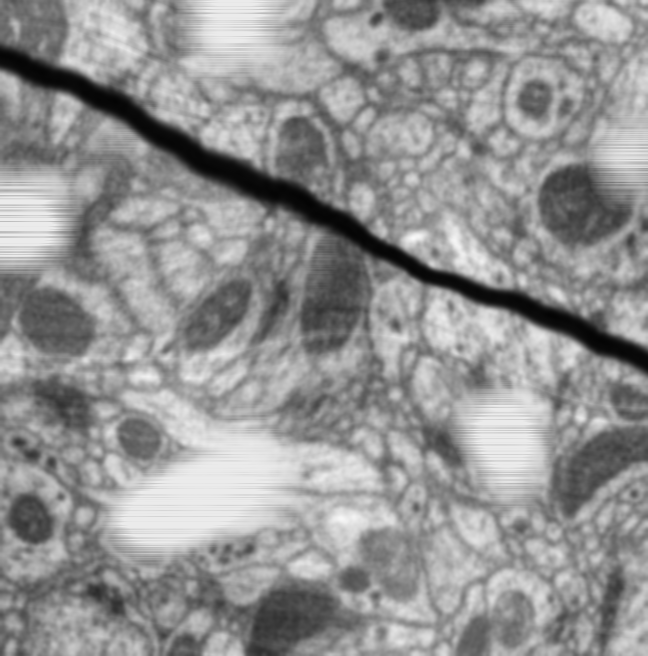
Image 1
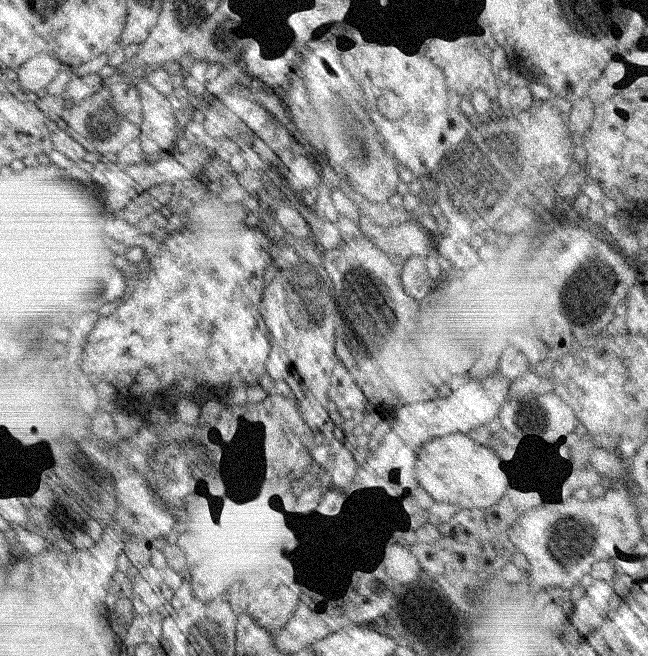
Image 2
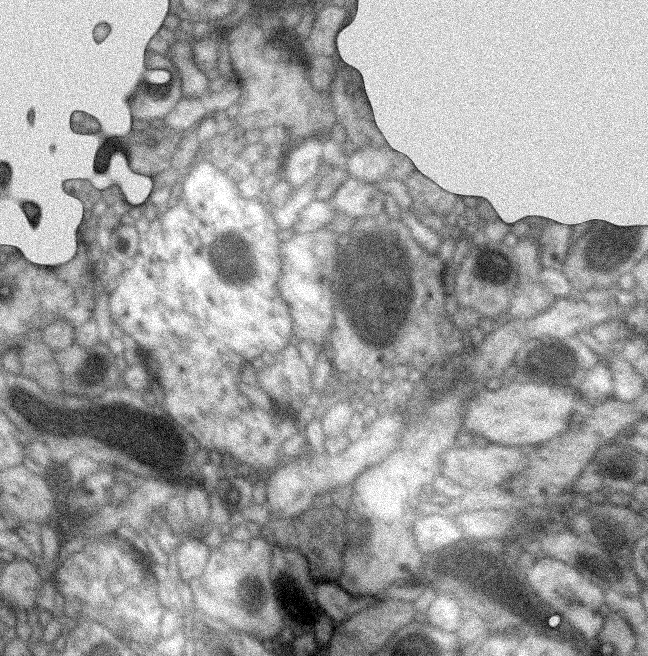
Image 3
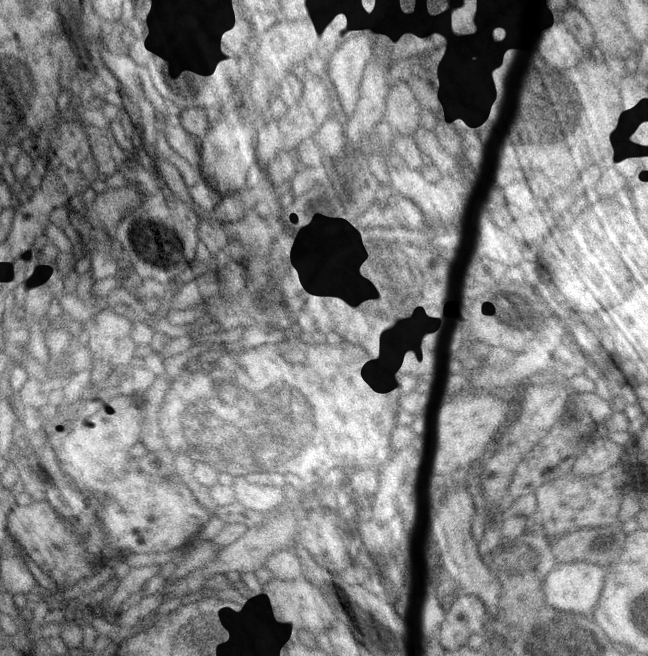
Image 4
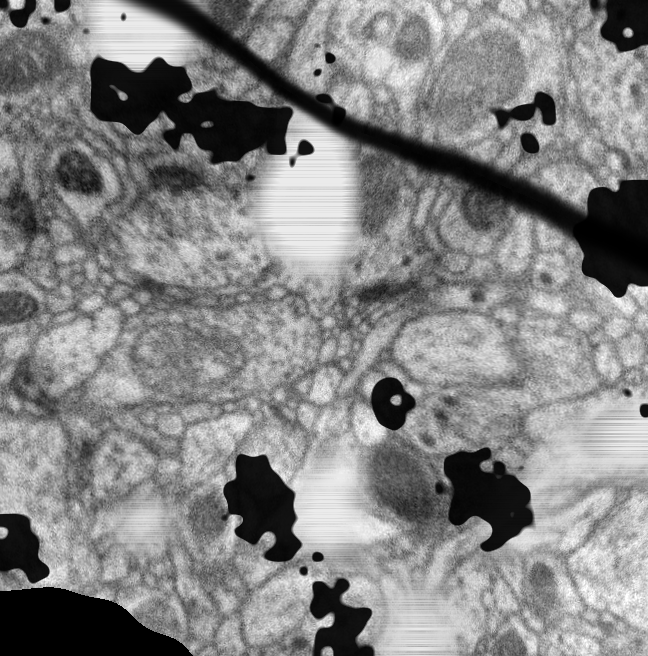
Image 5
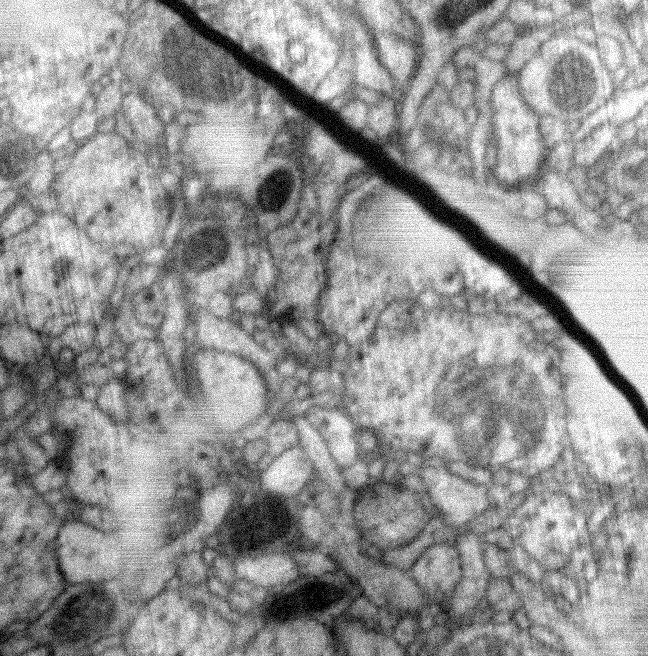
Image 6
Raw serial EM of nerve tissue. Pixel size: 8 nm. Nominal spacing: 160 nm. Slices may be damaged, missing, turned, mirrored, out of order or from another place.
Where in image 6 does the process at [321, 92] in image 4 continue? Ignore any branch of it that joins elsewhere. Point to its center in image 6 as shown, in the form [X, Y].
[446, 122]

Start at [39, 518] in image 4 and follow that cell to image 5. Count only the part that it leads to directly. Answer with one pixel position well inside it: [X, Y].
[18, 481]

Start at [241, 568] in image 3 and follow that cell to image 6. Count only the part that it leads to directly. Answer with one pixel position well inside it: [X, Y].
[438, 571]

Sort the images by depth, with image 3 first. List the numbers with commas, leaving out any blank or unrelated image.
3, 1, 2, 5, 6, 4

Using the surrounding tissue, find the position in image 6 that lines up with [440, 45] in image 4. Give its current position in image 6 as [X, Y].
[314, 41]

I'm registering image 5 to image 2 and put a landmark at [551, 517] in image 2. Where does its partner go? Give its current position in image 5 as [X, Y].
[599, 402]

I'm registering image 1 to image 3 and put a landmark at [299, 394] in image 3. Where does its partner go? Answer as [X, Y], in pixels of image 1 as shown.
[433, 405]

